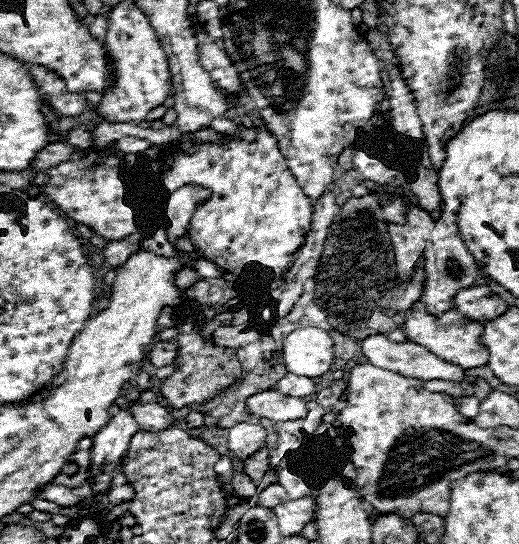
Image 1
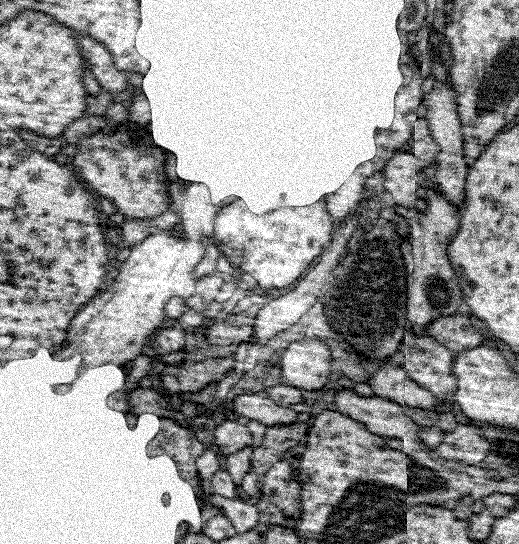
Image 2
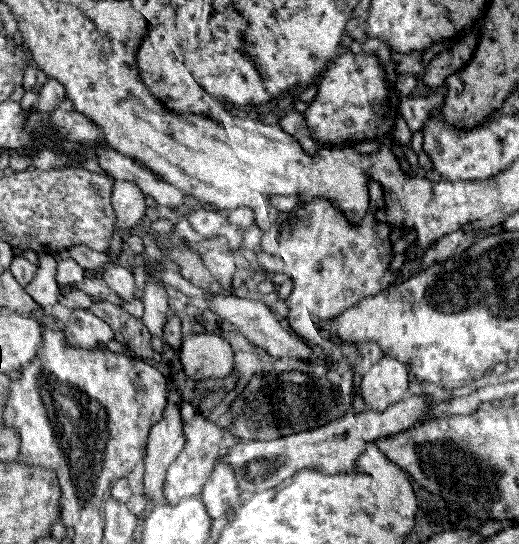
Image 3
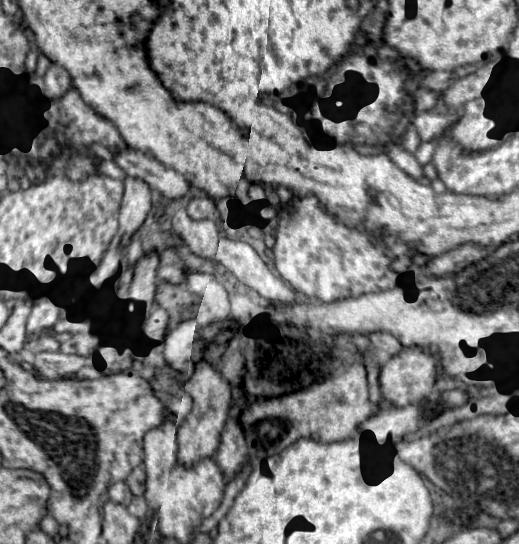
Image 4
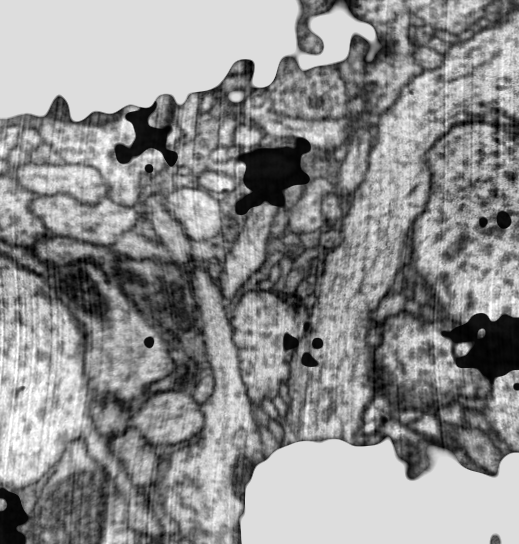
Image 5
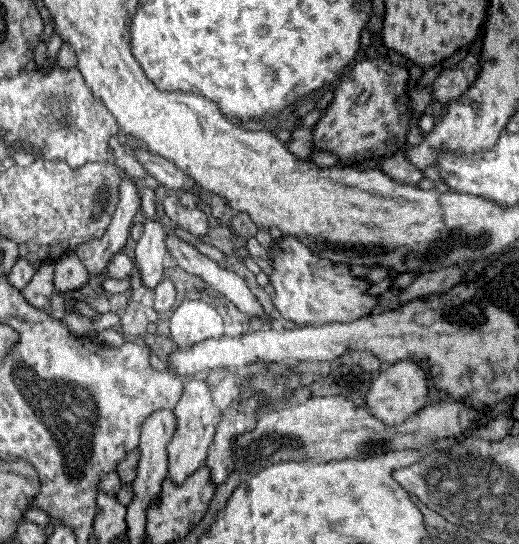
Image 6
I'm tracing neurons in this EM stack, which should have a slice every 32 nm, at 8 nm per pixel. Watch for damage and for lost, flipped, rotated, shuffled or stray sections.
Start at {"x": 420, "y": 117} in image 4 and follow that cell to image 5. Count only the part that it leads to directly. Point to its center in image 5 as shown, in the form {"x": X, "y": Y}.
{"x": 429, "y": 426}

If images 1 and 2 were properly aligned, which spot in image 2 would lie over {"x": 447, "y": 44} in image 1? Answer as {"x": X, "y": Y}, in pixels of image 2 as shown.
{"x": 498, "y": 47}

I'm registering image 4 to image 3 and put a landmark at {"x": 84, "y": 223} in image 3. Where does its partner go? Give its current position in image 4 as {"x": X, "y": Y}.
{"x": 85, "y": 244}

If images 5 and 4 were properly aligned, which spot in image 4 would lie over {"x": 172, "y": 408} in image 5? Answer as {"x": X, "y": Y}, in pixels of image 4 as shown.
{"x": 401, "y": 373}

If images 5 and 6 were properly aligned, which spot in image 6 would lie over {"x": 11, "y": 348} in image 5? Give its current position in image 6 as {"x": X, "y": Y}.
{"x": 293, "y": 526}

